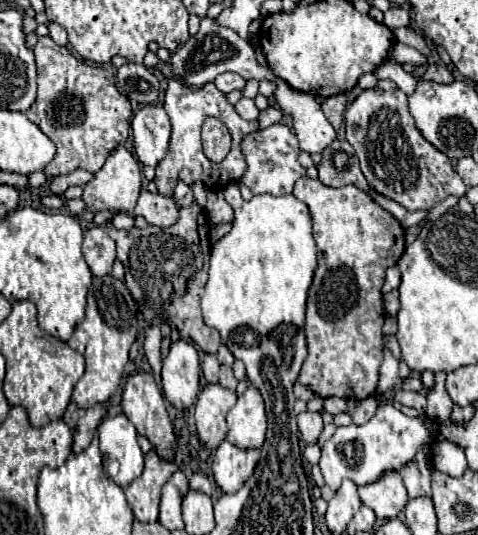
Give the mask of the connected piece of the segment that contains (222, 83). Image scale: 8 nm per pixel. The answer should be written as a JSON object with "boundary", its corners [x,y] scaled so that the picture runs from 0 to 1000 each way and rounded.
{"boundary":[[[471,135],[471,138],[458,138],[458,142],[450,146],[450,161],[454,161],[467,176],[479,176],[483,168],[508,168],[513,150],[508,150],[500,138]]]}

